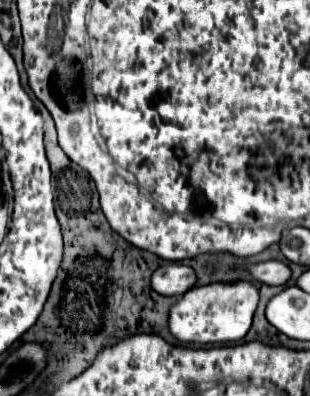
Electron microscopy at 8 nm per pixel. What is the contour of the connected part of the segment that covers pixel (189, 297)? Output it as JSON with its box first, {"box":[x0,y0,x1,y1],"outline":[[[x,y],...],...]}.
{"box":[168,282,258,344],"outline":[[[212,282],[206,286],[190,288],[168,310],[168,328],[178,342],[198,344],[228,344],[246,336],[252,326],[252,316],[258,306],[258,290],[250,282],[222,284]]]}

